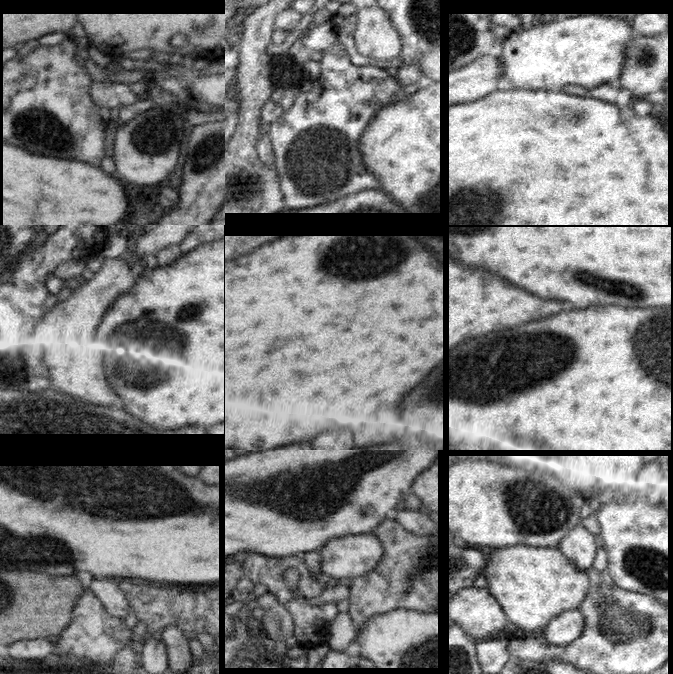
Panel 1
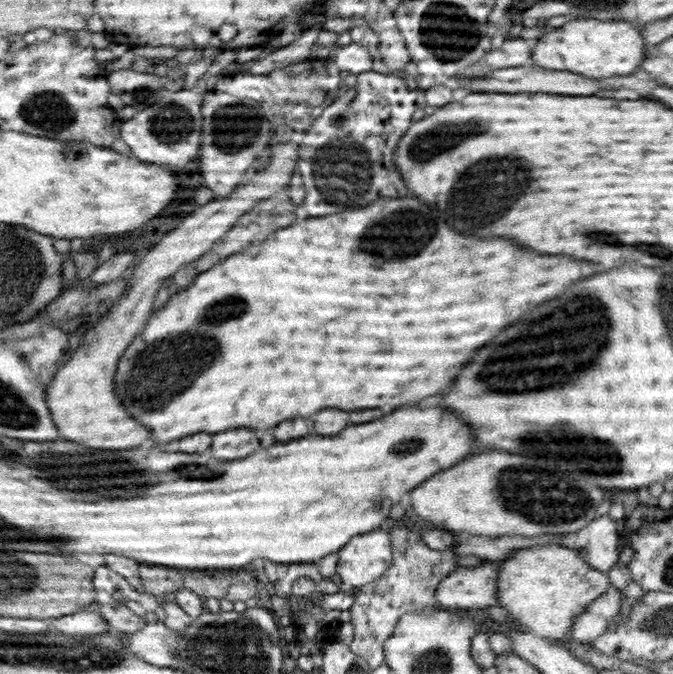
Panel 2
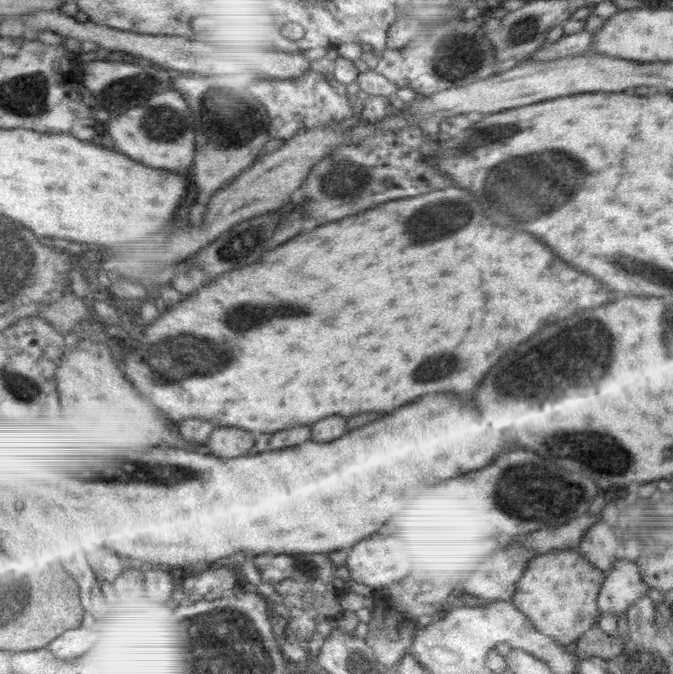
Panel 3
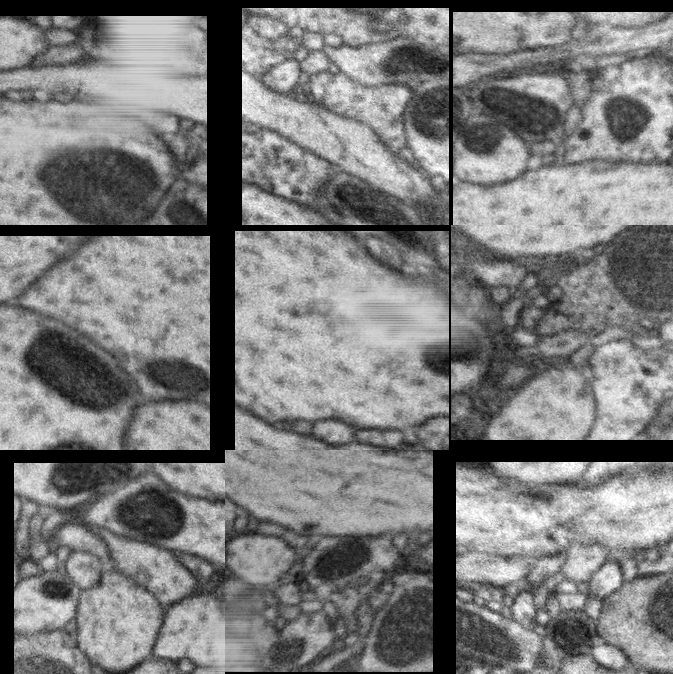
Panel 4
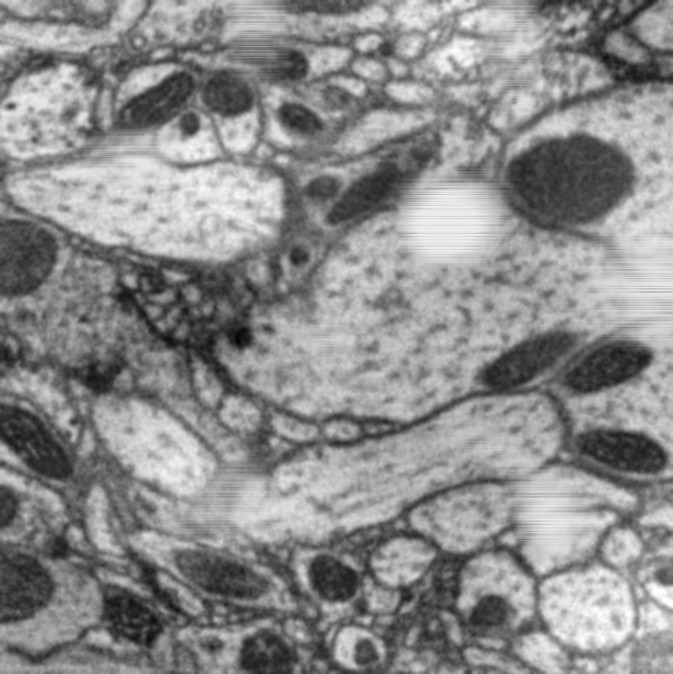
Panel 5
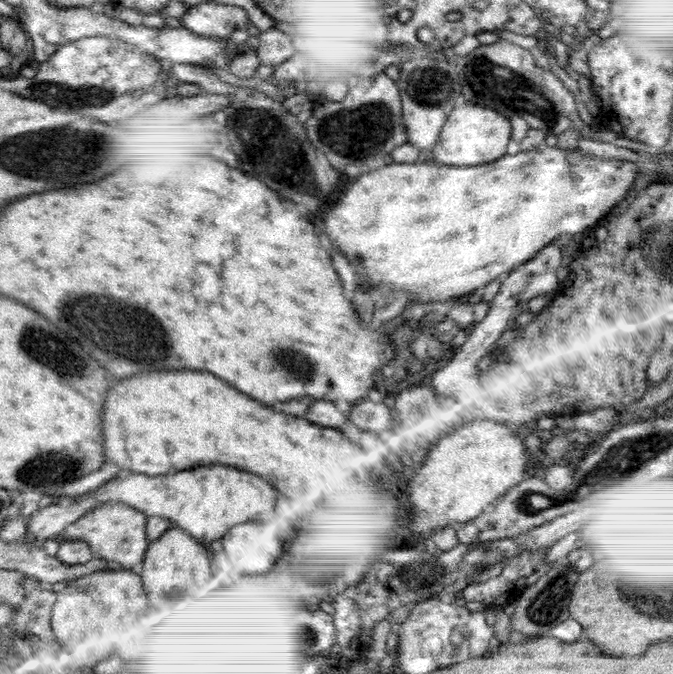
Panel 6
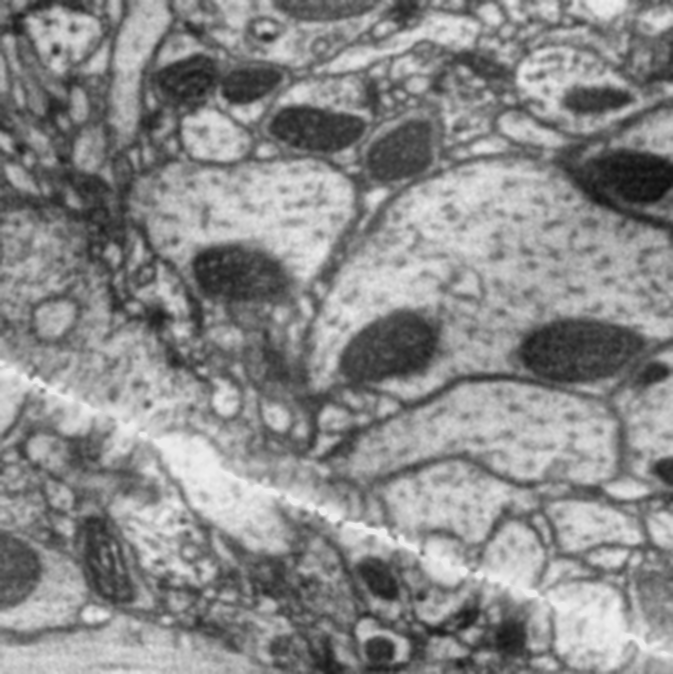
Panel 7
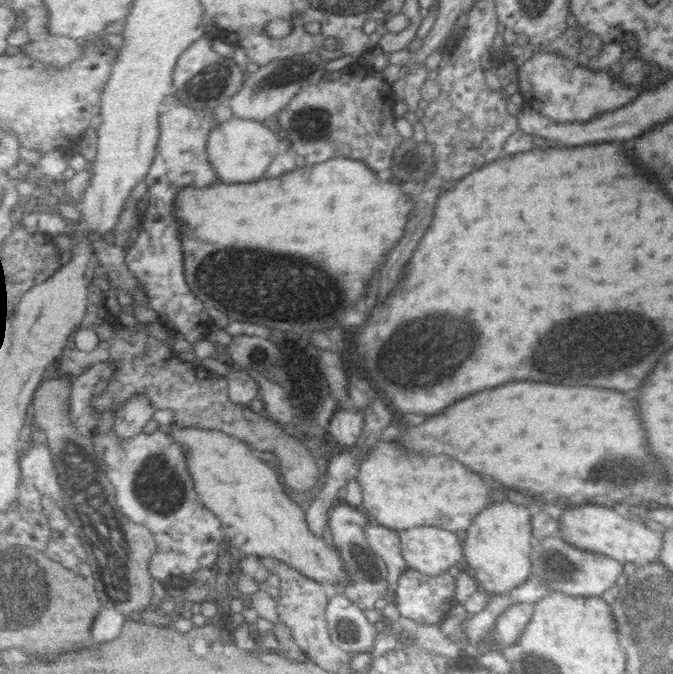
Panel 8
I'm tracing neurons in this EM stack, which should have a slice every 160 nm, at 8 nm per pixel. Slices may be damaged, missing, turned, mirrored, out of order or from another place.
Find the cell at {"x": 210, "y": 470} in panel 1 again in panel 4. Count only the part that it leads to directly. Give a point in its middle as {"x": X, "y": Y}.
{"x": 441, "y": 433}

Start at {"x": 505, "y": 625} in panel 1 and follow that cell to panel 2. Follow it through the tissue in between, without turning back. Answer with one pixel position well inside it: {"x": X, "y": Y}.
{"x": 472, "y": 588}

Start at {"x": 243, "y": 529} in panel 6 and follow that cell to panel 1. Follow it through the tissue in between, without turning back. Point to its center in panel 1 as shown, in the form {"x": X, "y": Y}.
{"x": 349, "y": 557}

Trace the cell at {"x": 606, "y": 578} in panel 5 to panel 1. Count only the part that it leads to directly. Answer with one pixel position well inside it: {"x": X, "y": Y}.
{"x": 534, "y": 584}

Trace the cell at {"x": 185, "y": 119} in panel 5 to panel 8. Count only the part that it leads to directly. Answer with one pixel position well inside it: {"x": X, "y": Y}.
{"x": 243, "y": 153}

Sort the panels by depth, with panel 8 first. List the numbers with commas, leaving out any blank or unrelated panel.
8, 7, 6, 5, 4, 3, 2, 1

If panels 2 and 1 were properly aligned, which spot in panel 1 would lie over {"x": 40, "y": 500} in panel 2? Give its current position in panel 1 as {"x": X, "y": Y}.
{"x": 36, "y": 503}

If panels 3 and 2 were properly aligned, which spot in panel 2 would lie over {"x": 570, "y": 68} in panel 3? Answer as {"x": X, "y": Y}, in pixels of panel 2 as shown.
{"x": 541, "y": 70}

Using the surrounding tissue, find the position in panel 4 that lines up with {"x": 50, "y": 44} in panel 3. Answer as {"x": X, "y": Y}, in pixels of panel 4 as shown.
{"x": 609, "y": 65}

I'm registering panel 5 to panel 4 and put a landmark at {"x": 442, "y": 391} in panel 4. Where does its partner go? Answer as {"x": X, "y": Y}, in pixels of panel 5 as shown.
{"x": 235, "y": 375}

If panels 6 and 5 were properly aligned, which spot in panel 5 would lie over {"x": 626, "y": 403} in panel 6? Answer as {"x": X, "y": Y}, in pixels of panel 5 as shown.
{"x": 44, "y": 381}

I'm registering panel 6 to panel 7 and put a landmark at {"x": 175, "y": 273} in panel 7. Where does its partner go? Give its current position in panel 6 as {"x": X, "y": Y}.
{"x": 505, "y": 270}

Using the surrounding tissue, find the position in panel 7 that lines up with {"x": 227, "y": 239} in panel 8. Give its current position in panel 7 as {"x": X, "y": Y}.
{"x": 220, "y": 223}

